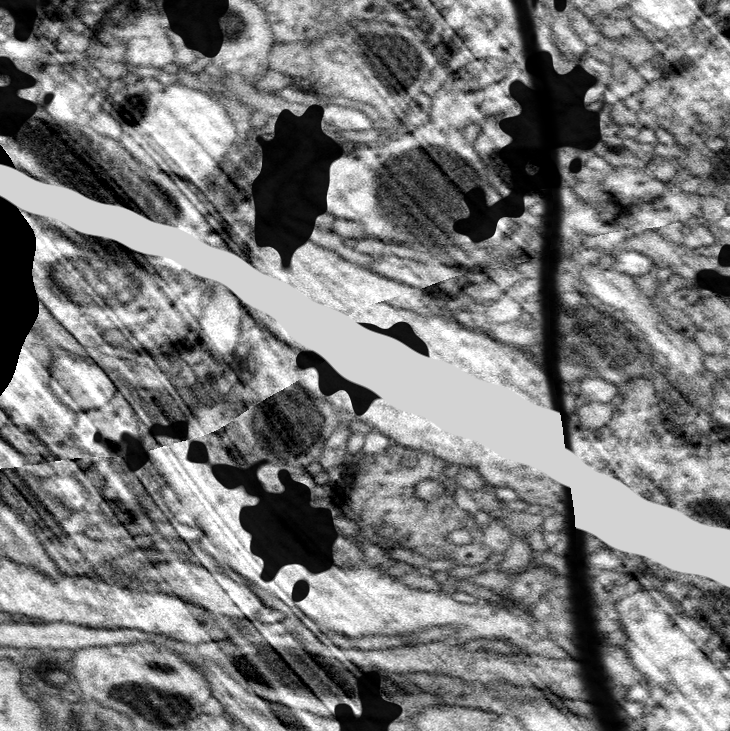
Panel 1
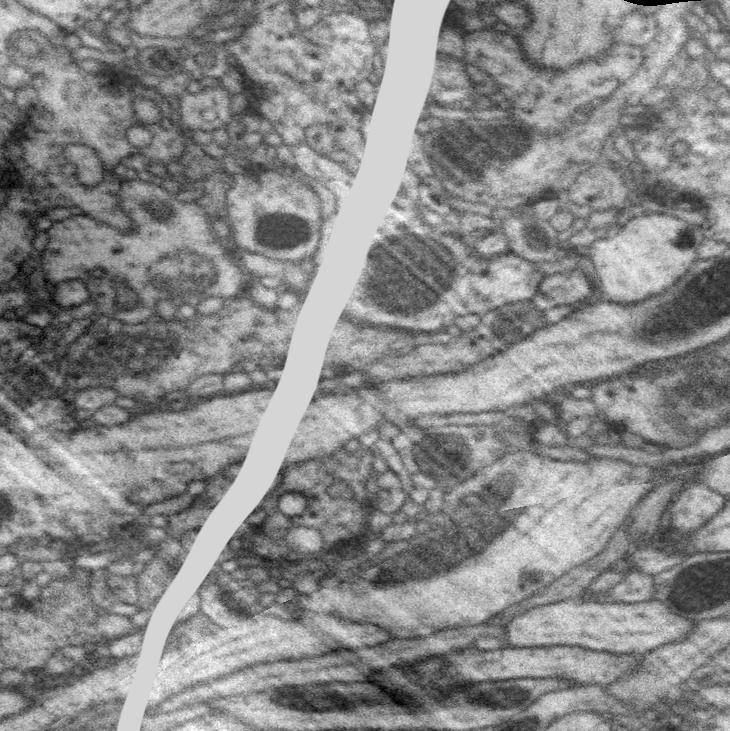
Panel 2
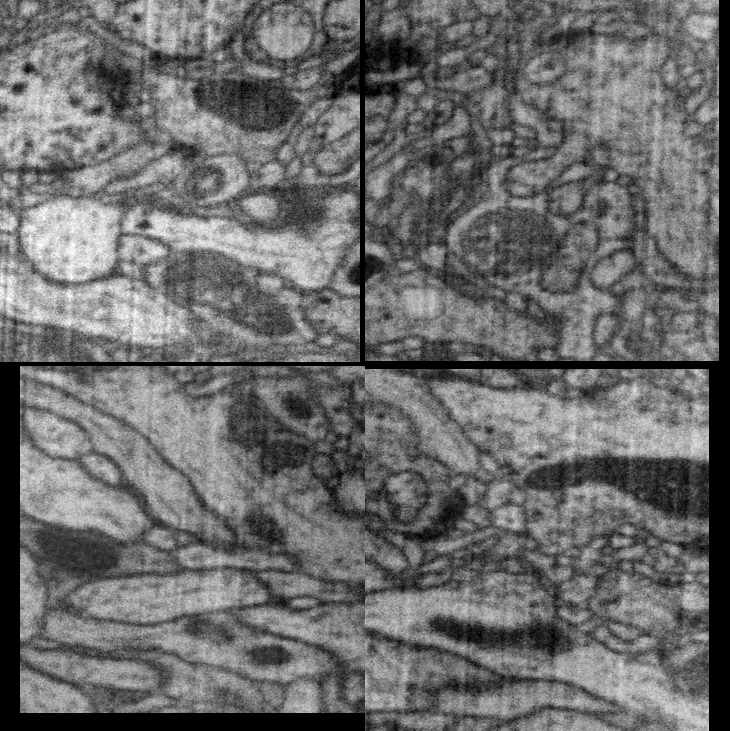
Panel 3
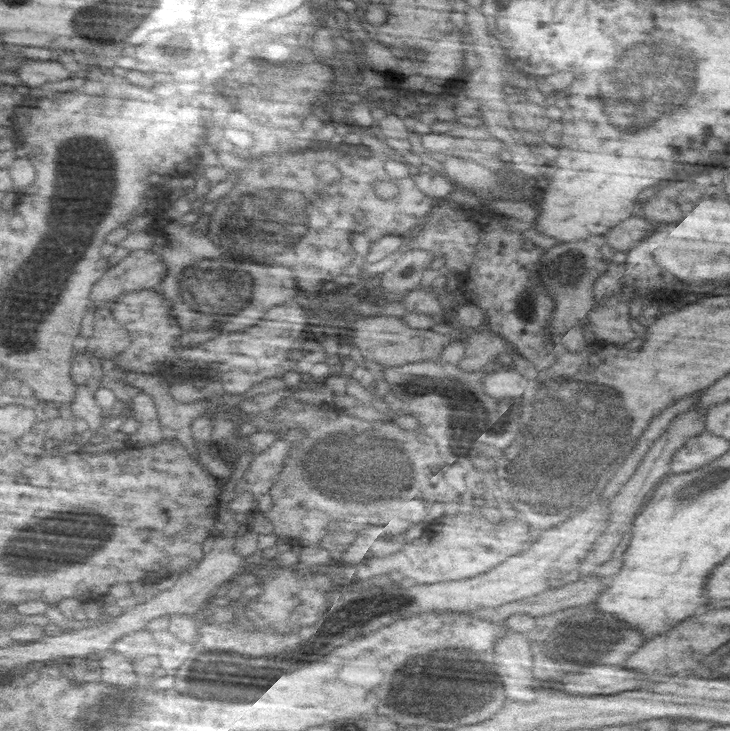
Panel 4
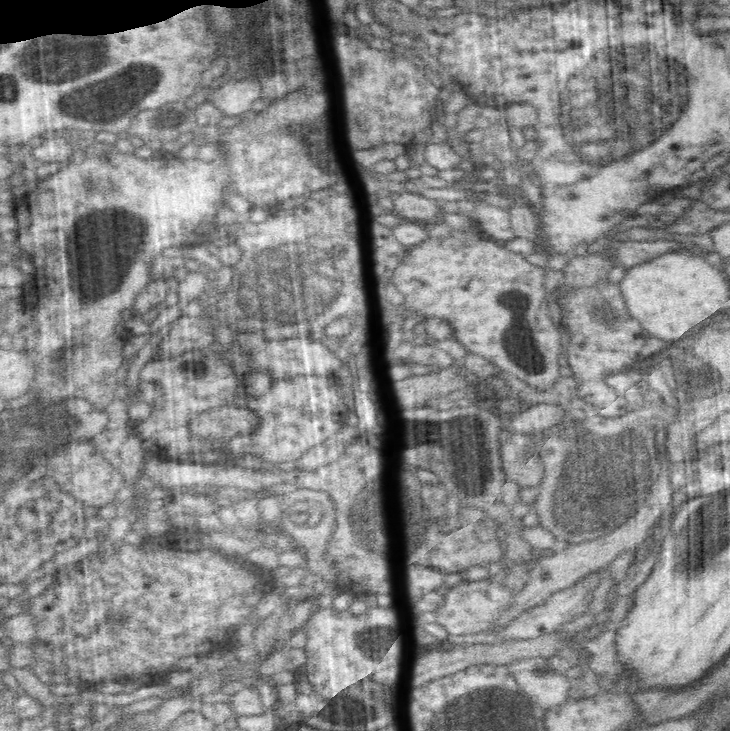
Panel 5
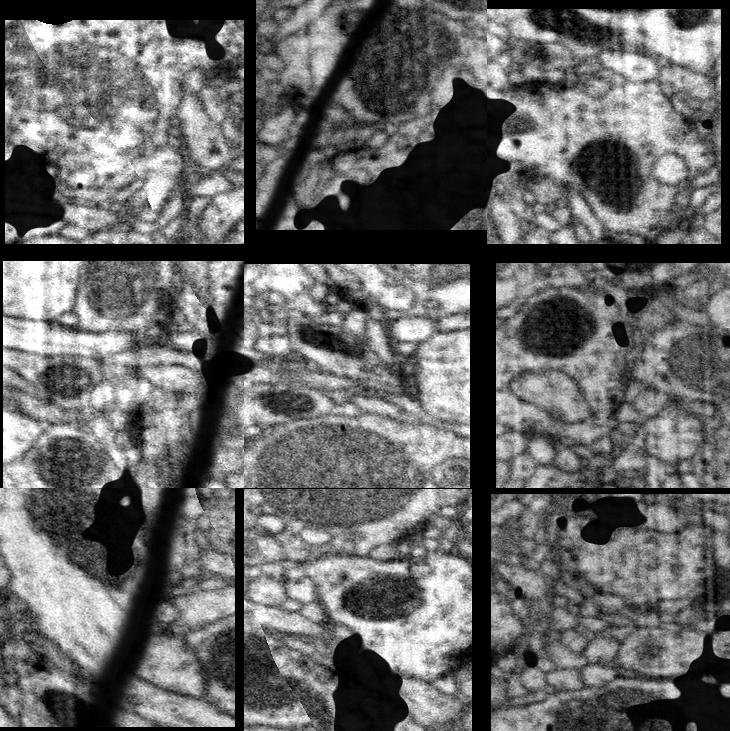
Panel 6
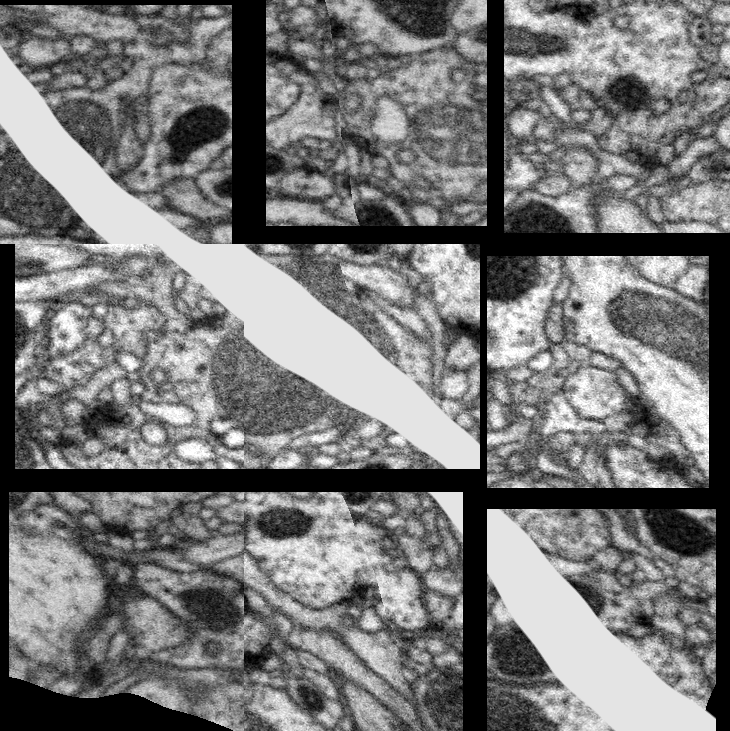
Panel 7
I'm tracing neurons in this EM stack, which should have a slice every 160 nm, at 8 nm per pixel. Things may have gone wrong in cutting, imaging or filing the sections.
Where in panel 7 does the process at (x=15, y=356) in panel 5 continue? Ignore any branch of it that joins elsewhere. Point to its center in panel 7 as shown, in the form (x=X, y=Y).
(x=658, y=264)

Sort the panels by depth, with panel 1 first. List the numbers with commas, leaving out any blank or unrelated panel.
1, 2, 3, 4, 5, 6, 7

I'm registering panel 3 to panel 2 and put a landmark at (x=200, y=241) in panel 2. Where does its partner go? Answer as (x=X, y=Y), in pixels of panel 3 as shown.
(x=490, y=207)

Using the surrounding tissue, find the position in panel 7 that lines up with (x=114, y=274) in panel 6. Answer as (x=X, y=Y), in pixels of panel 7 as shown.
(x=32, y=176)

